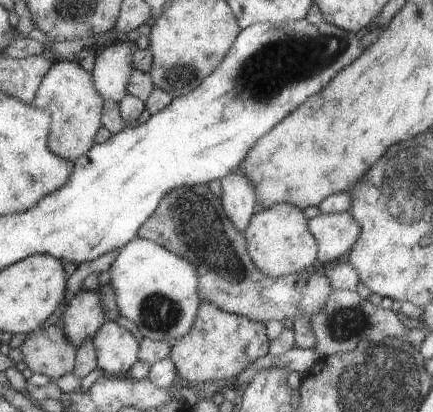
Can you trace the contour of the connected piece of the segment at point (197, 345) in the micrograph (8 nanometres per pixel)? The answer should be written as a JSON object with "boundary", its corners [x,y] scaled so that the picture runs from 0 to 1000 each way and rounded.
{"boundary":[[[467,733],[432,813],[395,830],[388,867],[406,893],[411,927],[450,934],[545,913],[570,886],[610,864],[614,847],[619,823],[605,784],[520,757],[492,735]]]}

